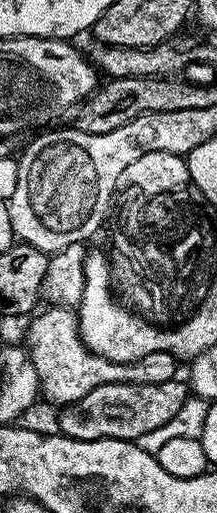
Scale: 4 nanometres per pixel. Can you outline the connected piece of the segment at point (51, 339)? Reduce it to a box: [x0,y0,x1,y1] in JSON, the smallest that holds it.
[26,305,177,405]

